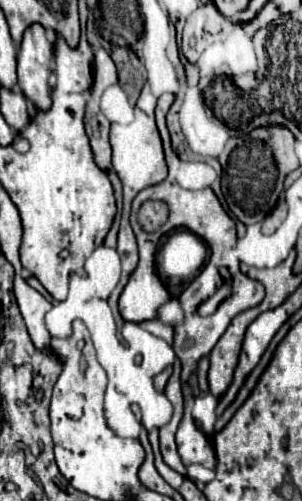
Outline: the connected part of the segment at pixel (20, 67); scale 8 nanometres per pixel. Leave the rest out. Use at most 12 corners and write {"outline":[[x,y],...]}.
{"outline":[[43,26],[23,34],[19,88],[41,112],[51,108],[53,48]]}

